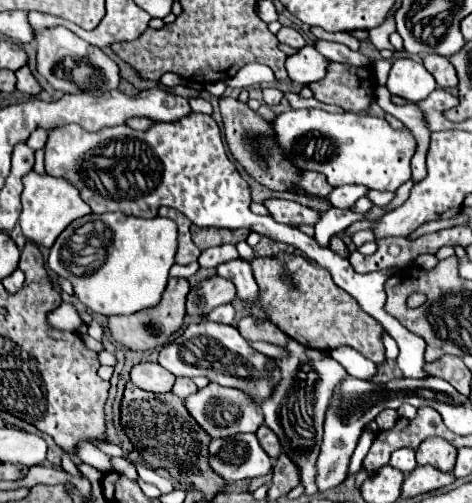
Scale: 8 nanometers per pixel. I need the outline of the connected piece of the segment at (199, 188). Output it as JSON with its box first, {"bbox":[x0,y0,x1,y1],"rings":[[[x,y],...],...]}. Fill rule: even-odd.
{"bbox":[44,112,430,378],"rings":[[[192,112],[172,124],[152,124],[144,132],[136,132],[124,124],[102,128],[98,132],[82,130],[82,126],[76,124],[58,126],[50,132],[44,150],[46,174],[68,178],[96,214],[118,210],[136,218],[156,218],[160,206],[170,206],[180,210],[196,226],[252,228],[258,234],[270,236],[272,240],[296,246],[308,258],[326,268],[332,274],[336,286],[346,290],[358,302],[358,306],[376,322],[380,322],[384,332],[396,340],[400,348],[396,362],[406,378],[430,378],[430,374],[424,372],[424,338],[406,330],[384,310],[384,284],[392,276],[392,270],[358,274],[354,272],[348,258],[336,254],[330,248],[320,248],[314,238],[306,236],[298,228],[252,214],[250,188],[238,174],[236,166],[228,160],[220,128],[212,116]]]}

